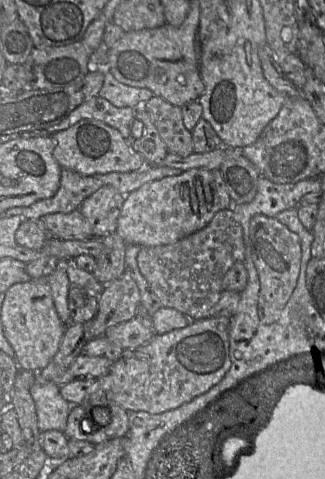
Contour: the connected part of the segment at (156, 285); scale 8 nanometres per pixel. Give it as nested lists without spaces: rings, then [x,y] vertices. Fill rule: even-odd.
[[[229,208],[218,211],[204,228],[174,243],[141,247],[136,260],[141,275],[146,279],[151,291],[158,297],[162,306],[177,309],[197,320],[210,316],[210,311],[224,291],[223,280],[226,273],[235,262],[244,262],[244,258],[243,228],[239,215]]]

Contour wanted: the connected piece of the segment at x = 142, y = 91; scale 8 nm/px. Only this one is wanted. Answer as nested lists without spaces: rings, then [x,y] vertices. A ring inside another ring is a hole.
[[[108,71],[98,96],[119,108],[141,108],[155,95],[147,88],[135,88],[119,82]]]

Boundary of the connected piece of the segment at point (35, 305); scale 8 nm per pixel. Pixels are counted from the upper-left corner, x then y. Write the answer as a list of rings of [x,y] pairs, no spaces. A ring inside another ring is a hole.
[[[29,281],[12,285],[4,294],[1,323],[14,350],[14,360],[19,369],[40,371],[57,353],[66,328],[55,308],[51,289],[45,283]]]

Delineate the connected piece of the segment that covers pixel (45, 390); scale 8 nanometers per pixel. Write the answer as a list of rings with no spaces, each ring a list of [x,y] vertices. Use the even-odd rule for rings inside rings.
[[[34,372],[31,395],[36,407],[39,430],[64,432],[72,404],[63,398],[60,386],[53,381],[45,381],[38,372]]]

